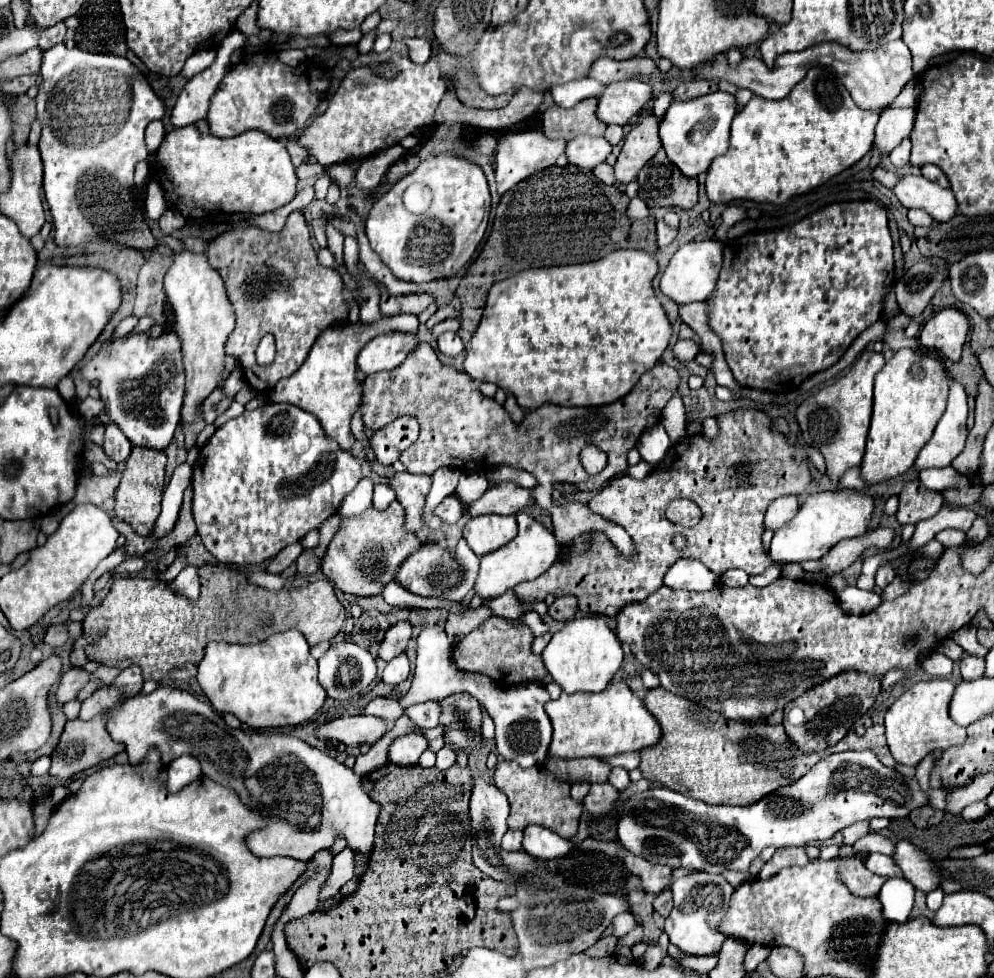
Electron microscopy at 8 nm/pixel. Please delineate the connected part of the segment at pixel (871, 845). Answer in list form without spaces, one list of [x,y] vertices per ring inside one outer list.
[[[868,833],[868,835],[862,837],[860,841],[856,841],[854,851],[856,851],[858,855],[862,855],[862,853],[868,855],[868,853],[876,851],[876,853],[882,853],[882,855],[892,857],[892,855],[894,855],[894,843],[892,843],[890,839],[886,839],[884,835],[880,835],[880,833]]]

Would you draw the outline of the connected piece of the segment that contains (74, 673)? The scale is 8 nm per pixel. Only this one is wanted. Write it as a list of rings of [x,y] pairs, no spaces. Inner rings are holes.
[[[72,667],[68,669],[58,683],[58,691],[56,691],[56,699],[60,705],[76,699],[76,695],[80,693],[80,689],[90,681],[90,673],[84,667]]]

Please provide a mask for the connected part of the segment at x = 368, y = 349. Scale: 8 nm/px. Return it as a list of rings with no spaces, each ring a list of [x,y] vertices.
[[[386,333],[378,335],[364,345],[358,355],[358,369],[368,373],[392,371],[418,347],[418,337],[414,333]]]

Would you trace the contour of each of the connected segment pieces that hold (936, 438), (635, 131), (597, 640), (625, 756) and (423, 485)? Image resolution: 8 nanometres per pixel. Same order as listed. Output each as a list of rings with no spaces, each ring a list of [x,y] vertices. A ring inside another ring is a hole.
[[[960,383],[950,385],[950,395],[948,395],[948,405],[938,421],[932,439],[926,443],[926,447],[920,451],[916,459],[918,471],[926,467],[948,467],[964,449],[966,437],[968,437],[968,427],[966,427],[966,393]]]
[[[646,115],[640,123],[632,127],[626,135],[618,161],[614,165],[616,179],[620,183],[630,183],[636,179],[638,171],[658,153],[660,137],[658,137],[658,123],[660,119],[654,115]]]
[[[590,615],[590,617],[578,617],[572,619],[552,635],[550,643],[542,651],[544,665],[552,679],[562,687],[566,693],[598,693],[608,687],[614,673],[622,665],[622,647],[616,637],[616,633],[606,625],[606,619],[602,615]]]
[[[632,751],[632,753],[622,753],[622,755],[614,755],[608,759],[608,763],[612,767],[624,767],[628,771],[636,769],[640,765],[640,753],[638,751]]]
[[[396,473],[390,479],[390,487],[396,491],[400,505],[406,511],[404,529],[418,535],[424,529],[424,499],[428,495],[432,479],[426,475]]]

